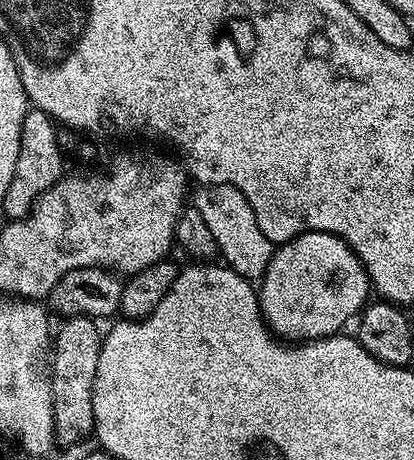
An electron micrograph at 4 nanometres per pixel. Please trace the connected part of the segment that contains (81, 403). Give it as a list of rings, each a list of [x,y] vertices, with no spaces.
[[[70,316],[59,321],[60,329],[55,329],[54,343],[50,348],[50,356],[52,352],[52,372],[50,371],[50,383],[52,386],[52,409],[54,410],[54,430],[56,431],[56,444],[80,444],[84,439],[93,435],[92,427],[94,426],[94,406],[92,399],[94,398],[94,378],[98,374],[98,354],[100,353],[100,341],[102,339],[101,329],[96,329],[97,321],[91,316]]]

